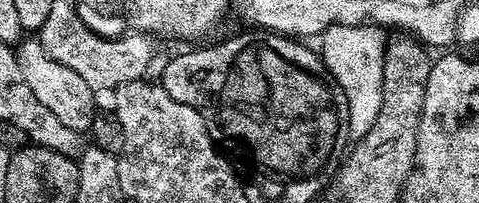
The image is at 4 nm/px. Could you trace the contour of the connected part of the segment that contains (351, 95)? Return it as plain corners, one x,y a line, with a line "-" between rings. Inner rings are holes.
377,24
328,26
319,38
320,56
339,88
343,88
343,96
347,96
349,136
353,140
367,136
371,124
375,124
375,116
379,116
387,45
385,34
386,31

